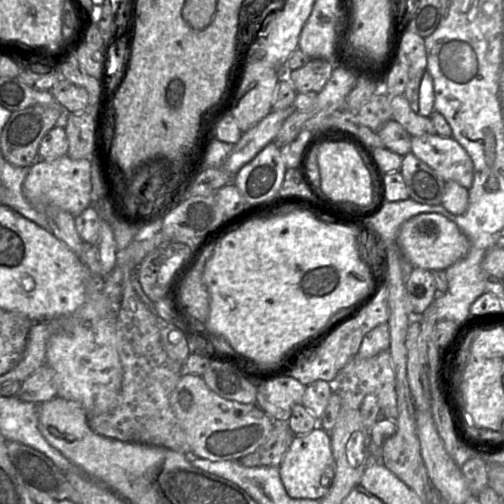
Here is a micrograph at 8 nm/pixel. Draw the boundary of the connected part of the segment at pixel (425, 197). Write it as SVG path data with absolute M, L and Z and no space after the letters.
M412 152L403 156L399 170L411 199L427 205L441 205L446 181Z

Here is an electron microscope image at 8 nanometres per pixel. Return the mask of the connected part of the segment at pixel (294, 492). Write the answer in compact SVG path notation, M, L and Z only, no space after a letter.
M314 428L305 435L295 435L279 466L279 474L291 498L321 500L328 493L335 475L330 433L322 428Z

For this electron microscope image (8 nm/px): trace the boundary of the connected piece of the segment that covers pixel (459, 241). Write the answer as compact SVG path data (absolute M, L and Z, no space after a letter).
M421 213L405 221L398 232L398 246L403 258L414 268L446 270L466 256L470 241L458 225L439 213Z

